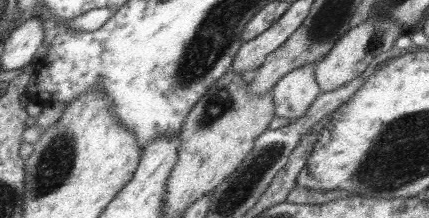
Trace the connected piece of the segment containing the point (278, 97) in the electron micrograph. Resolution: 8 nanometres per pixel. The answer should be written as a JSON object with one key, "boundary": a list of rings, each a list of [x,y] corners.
{"boundary":[[[302,65],[288,71],[271,89],[276,117],[293,122],[306,113],[310,103],[322,91],[314,79],[312,65]]]}

